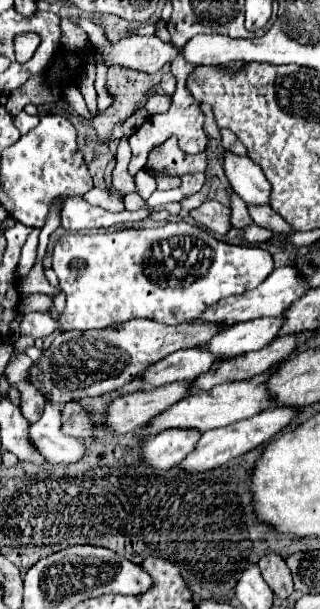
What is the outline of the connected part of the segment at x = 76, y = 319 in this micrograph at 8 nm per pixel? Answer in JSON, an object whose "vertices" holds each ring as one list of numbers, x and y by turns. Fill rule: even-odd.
{"vertices":[[166,222,152,230,116,228,90,234,66,234,54,246,52,268,66,294,66,310,58,322,50,314,24,314,20,334,46,338,56,328,106,328,132,318,154,318,162,324,192,322,206,306,254,290,254,286,274,270,274,260,264,248,220,242,196,224],[74,258,86,260,84,272,74,274,68,270]]}

